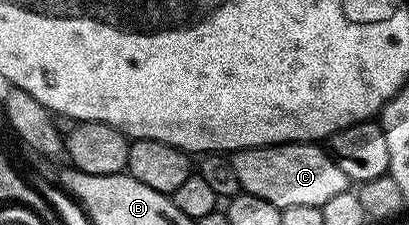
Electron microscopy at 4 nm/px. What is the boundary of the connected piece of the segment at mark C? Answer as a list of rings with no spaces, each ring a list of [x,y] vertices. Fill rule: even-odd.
[[[283,143],[269,147],[258,147],[253,151],[241,154],[236,177],[241,188],[248,193],[255,193],[257,197],[265,197],[279,207],[293,207],[295,205],[322,206],[332,199],[332,195],[347,192],[351,184],[350,177],[338,165],[337,160],[321,144],[318,143]]]

